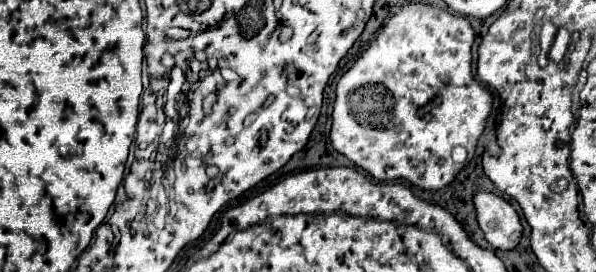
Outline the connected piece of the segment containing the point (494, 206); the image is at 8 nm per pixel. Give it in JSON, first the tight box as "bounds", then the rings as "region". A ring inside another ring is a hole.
{"bounds":[472,190,522,250],"region":[[[478,190],[472,198],[478,214],[478,224],[484,238],[500,250],[510,250],[520,242],[522,226],[516,210],[508,200],[498,194]]]}

